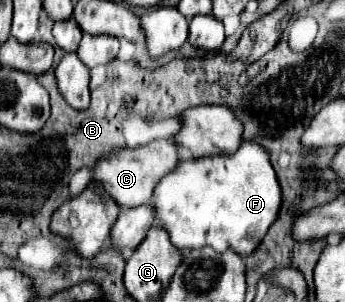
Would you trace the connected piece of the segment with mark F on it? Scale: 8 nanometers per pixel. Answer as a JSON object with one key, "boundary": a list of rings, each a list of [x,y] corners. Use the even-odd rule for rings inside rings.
{"boundary":[[[244,142],[236,154],[214,154],[198,160],[182,160],[170,174],[166,174],[154,190],[154,208],[162,226],[168,230],[170,240],[180,250],[192,250],[202,246],[212,246],[222,252],[232,246],[242,258],[248,258],[258,242],[266,236],[266,230],[276,222],[278,210],[282,206],[282,188],[278,186],[276,170],[270,162],[270,154],[264,146],[256,142]]]}

